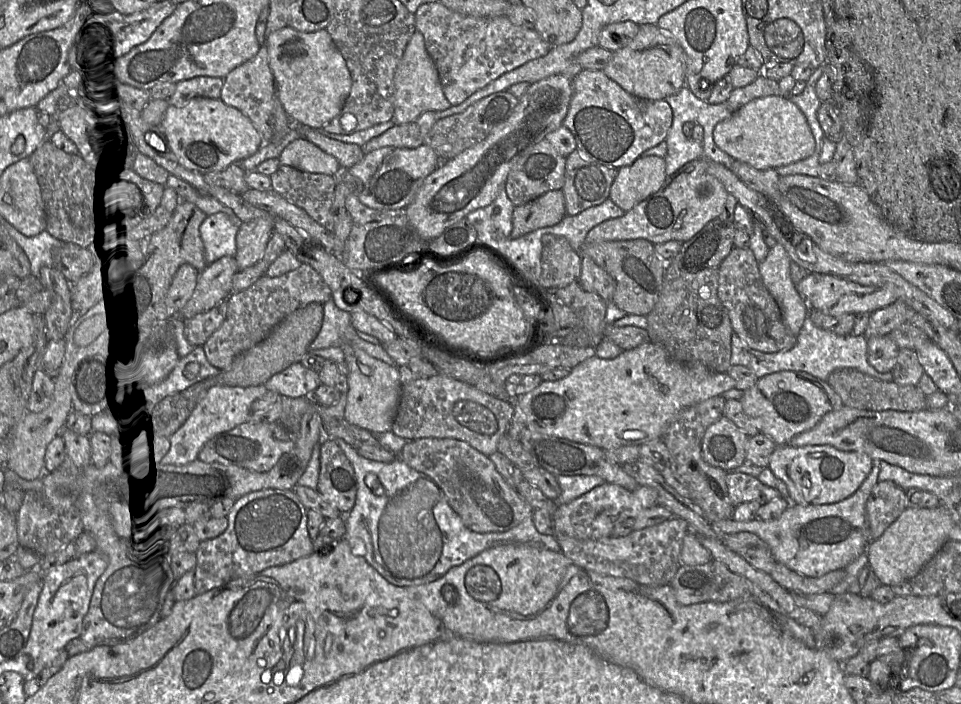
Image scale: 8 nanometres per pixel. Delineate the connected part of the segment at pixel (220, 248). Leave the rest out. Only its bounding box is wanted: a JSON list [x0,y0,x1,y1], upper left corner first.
[200,213,238,265]

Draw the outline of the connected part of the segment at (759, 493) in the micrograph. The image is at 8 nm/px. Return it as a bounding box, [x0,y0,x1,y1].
[726,472,781,507]

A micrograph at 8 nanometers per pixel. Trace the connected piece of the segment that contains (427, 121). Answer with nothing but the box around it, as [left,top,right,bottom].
[361,111,437,155]

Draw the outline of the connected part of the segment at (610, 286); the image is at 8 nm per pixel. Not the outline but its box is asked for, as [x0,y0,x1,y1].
[581,256,616,302]

